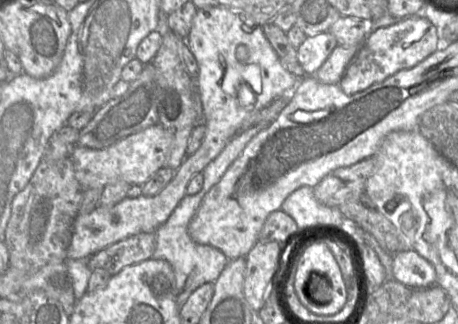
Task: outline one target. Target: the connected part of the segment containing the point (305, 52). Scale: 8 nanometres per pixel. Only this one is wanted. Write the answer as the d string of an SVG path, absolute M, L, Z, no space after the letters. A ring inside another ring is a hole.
M329 31L311 37L306 36L297 48L297 59L305 75L313 75L337 46L336 38Z

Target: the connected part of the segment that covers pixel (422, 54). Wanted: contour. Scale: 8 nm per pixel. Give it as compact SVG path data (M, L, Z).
M417 15L404 17L396 24L372 30L363 41L363 50L338 83L347 95L361 92L400 70L414 67L440 48L436 27L428 19Z

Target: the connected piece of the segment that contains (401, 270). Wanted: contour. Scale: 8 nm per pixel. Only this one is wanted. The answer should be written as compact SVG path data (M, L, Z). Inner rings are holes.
M414 249L393 256L393 276L410 288L428 288L436 285L434 266Z

